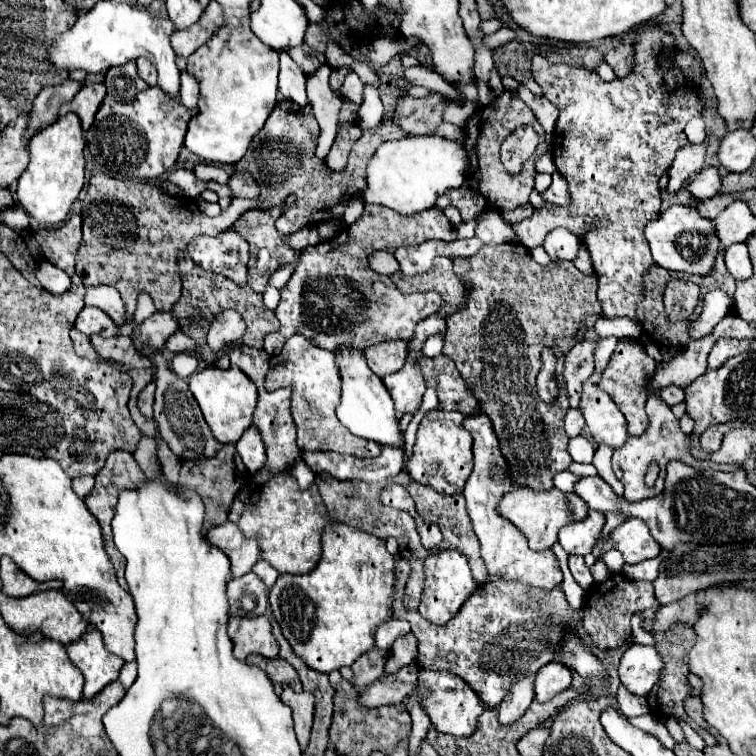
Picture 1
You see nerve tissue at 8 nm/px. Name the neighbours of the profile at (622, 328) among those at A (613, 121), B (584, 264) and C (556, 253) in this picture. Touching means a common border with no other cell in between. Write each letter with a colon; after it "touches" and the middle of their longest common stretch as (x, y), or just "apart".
A: touches (618, 316)
B: apart
C: apart

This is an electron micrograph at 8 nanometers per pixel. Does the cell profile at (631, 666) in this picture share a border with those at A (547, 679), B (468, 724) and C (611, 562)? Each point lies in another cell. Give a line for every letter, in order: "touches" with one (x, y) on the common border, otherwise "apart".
A: apart
B: apart
C: apart

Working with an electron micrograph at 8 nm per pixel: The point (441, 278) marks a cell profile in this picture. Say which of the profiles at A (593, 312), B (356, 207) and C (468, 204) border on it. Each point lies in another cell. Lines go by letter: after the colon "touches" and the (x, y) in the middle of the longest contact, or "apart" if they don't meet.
A: touches (455, 272)
B: apart
C: apart

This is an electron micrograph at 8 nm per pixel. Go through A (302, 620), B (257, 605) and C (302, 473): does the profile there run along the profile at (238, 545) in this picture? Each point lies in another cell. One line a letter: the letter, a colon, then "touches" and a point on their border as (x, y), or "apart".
A: apart
B: touches (241, 576)
C: apart

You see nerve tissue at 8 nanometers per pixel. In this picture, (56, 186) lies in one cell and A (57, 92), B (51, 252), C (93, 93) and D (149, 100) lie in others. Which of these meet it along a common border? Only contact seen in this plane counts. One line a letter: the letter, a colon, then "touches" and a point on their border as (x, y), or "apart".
A: touches (43, 128)
B: touches (57, 224)
C: touches (78, 118)
D: touches (85, 141)

